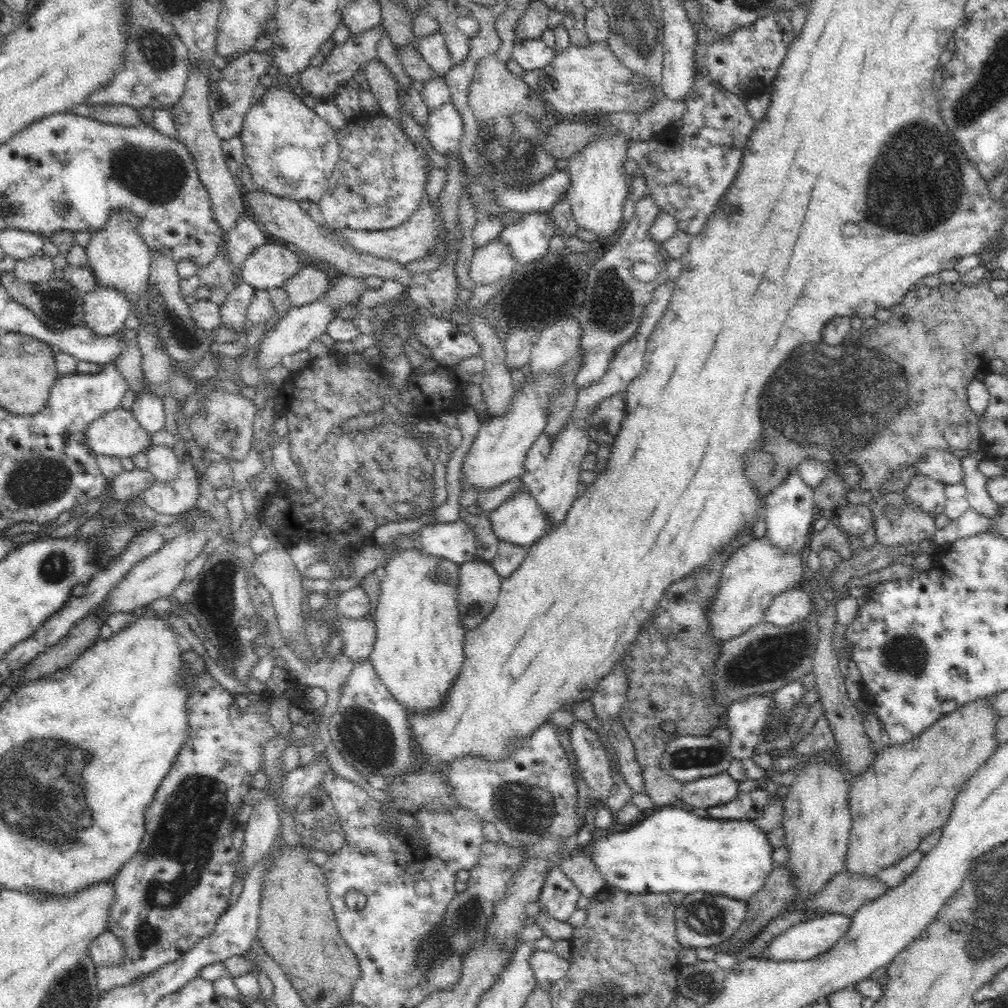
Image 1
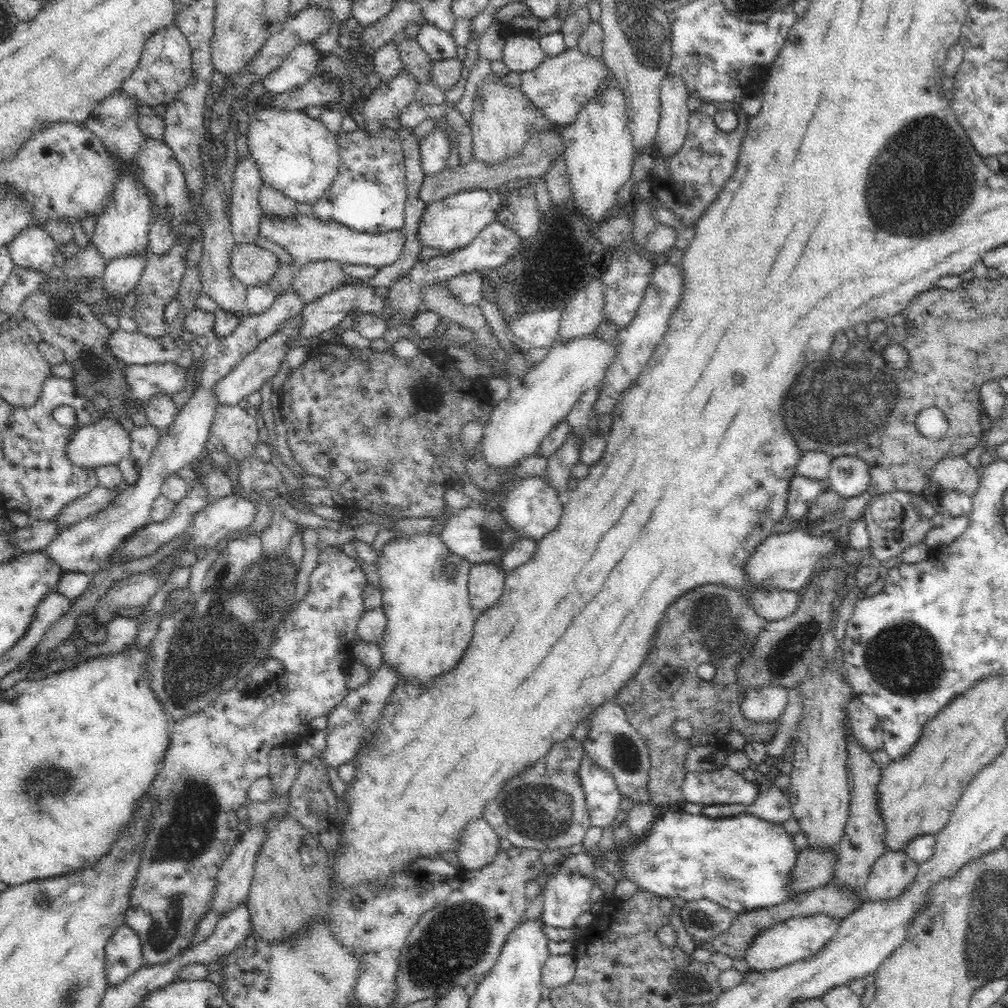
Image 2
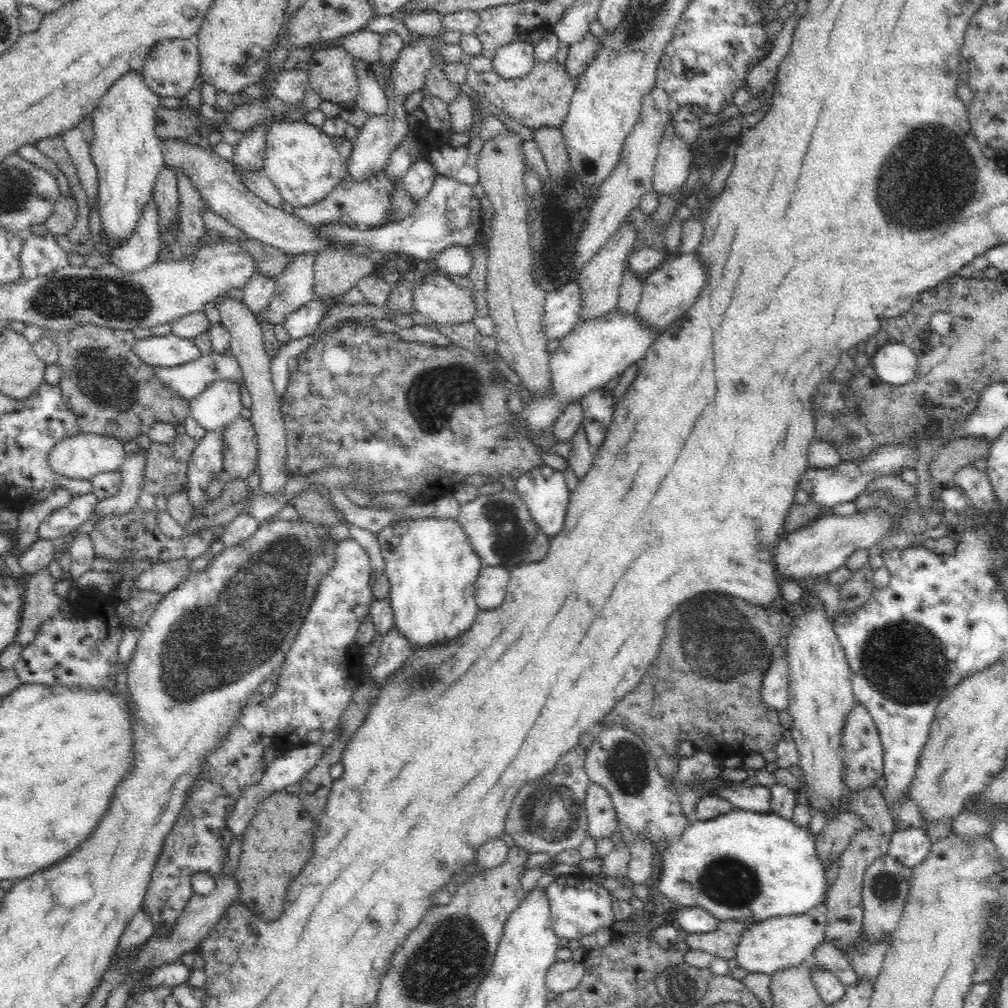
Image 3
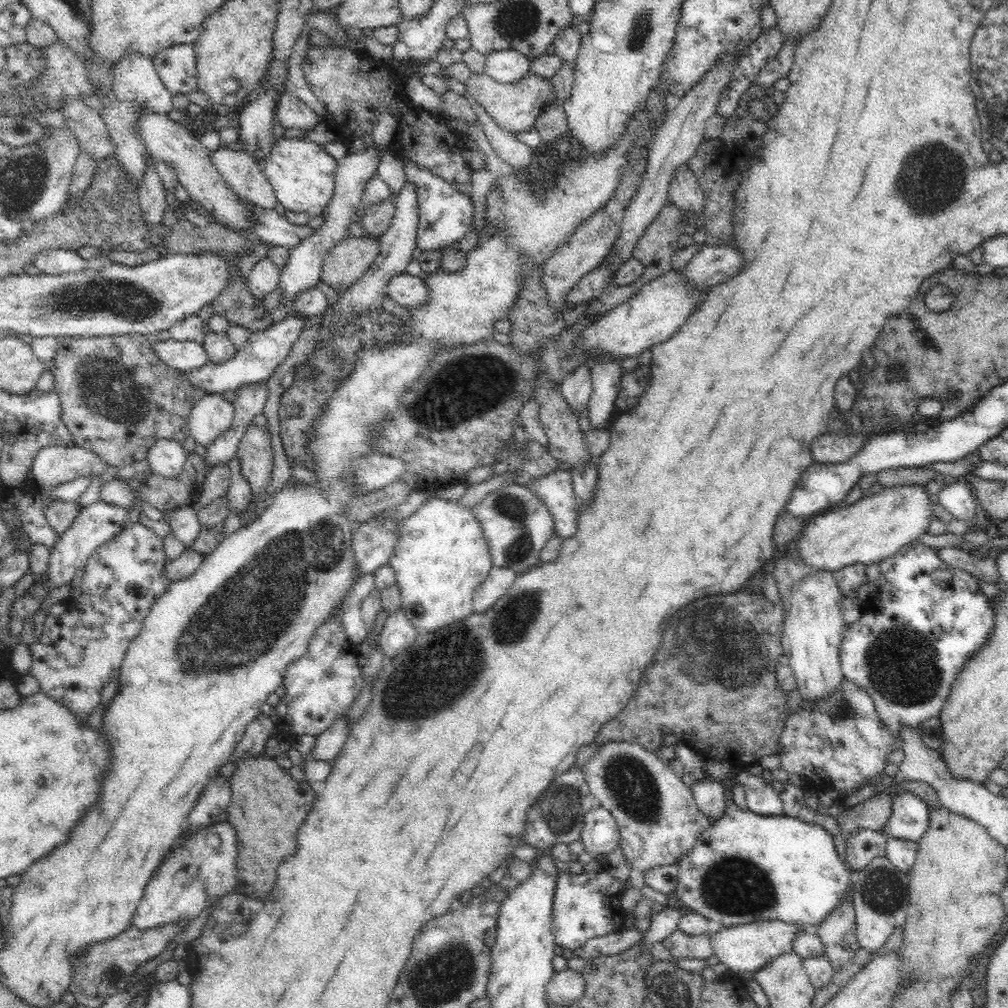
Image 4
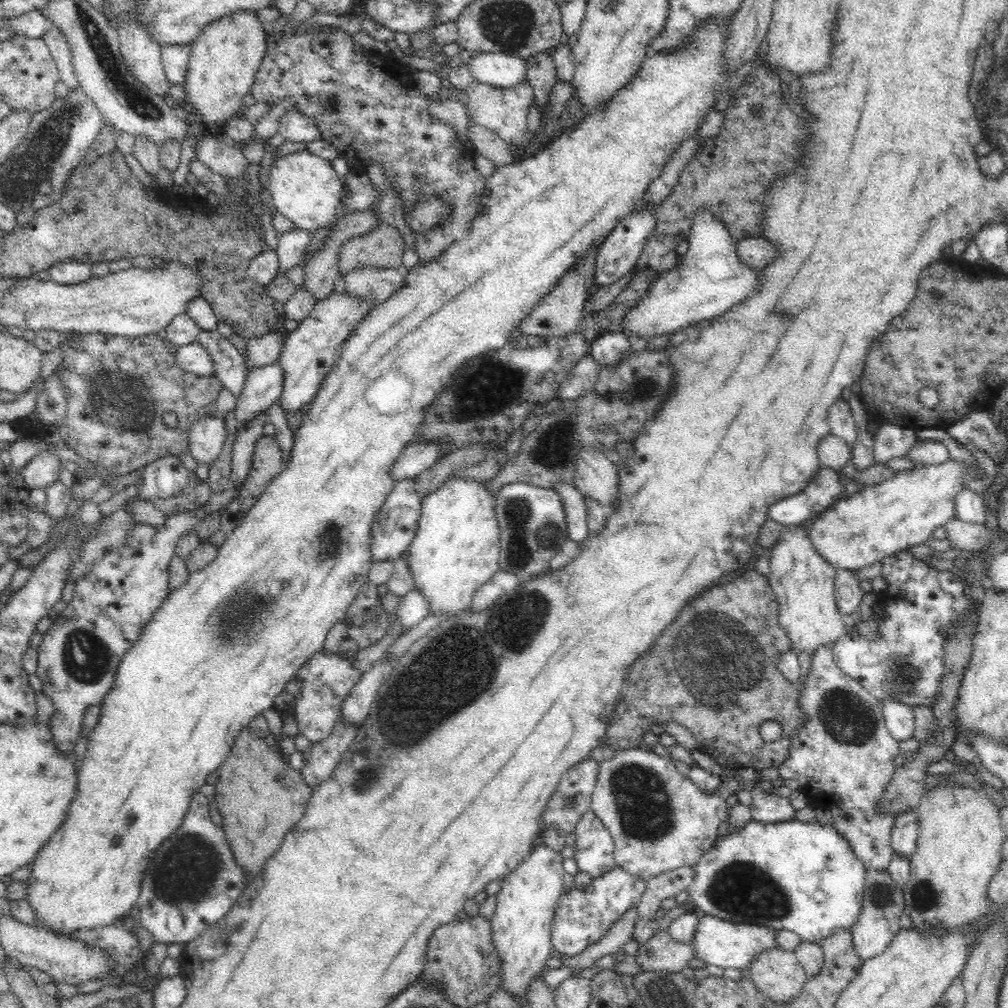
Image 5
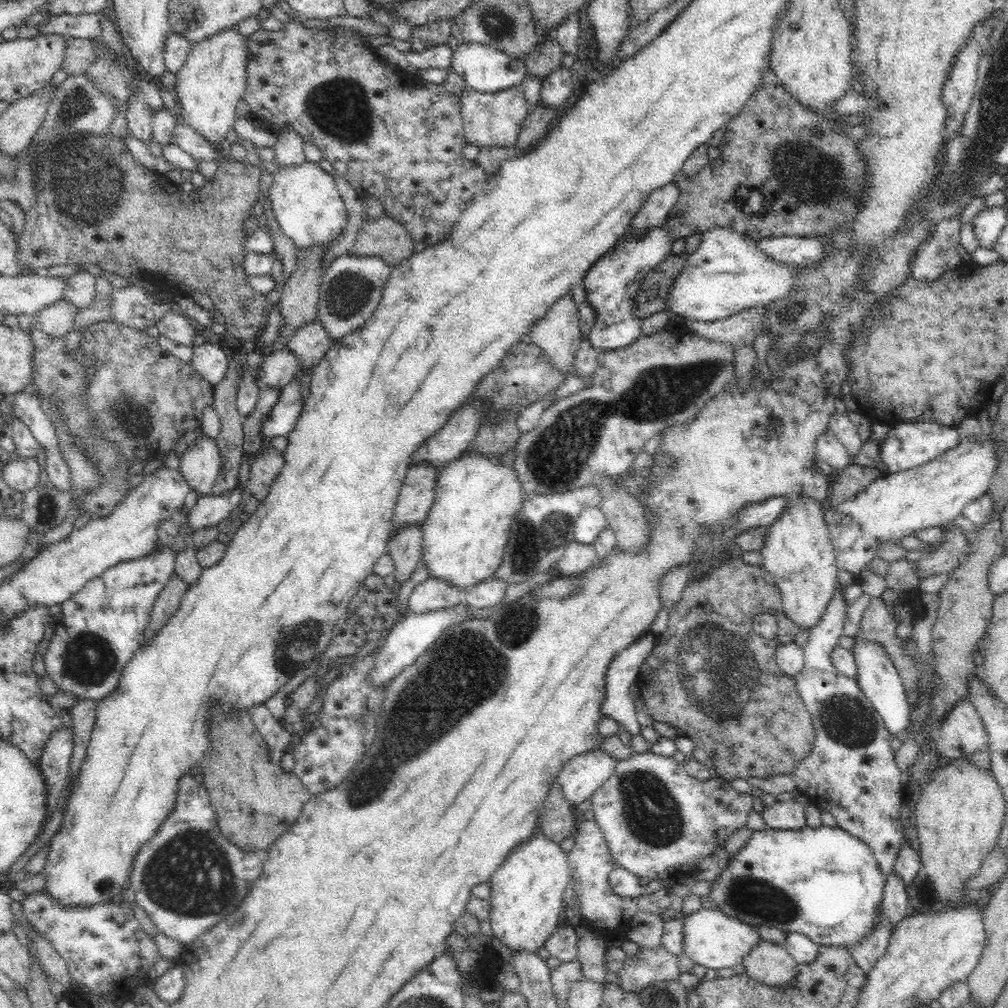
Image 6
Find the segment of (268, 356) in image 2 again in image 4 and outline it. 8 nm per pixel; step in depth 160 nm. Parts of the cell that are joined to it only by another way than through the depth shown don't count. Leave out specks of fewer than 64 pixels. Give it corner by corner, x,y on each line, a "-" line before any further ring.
208,393
203,396
194,406
189,414
189,429
195,444
208,448
223,432
230,428
234,418
234,405
226,401
222,394

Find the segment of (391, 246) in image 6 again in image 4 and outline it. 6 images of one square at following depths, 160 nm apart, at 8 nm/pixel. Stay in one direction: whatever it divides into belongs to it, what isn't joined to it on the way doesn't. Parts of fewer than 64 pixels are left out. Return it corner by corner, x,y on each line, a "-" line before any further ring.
346,236
324,257
321,280
337,292
350,288
376,260
380,252
379,239
368,236

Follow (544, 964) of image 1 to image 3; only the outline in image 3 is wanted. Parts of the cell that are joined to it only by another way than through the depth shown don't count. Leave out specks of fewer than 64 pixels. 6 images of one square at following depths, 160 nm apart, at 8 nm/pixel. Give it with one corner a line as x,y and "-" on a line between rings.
572,958
565,961
556,961
550,966
545,985
547,991
552,992
555,996
574,990
582,980
583,964
574,961

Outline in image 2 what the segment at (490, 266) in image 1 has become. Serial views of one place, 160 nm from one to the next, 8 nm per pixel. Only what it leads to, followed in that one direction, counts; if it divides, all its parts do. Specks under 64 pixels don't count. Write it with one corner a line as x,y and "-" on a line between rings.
479,270
459,274
446,280
444,291
448,291
448,294
456,297
462,305
480,305
483,303
481,286
485,277
486,271

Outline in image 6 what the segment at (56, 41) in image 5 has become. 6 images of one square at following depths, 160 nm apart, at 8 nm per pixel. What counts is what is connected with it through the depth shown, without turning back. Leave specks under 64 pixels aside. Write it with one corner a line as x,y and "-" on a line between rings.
67,37
68,45
66,45
66,60
62,62
62,69
68,75
77,76
83,74
96,64
96,47
94,47
94,40
80,39
74,37

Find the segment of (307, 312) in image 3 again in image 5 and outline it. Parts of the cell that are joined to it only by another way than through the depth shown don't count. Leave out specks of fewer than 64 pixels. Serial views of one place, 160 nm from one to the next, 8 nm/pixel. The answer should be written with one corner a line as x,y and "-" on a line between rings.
273,330
262,336
248,339
243,354
247,367
252,369
254,366
266,366
279,360
286,336
286,332
282,334

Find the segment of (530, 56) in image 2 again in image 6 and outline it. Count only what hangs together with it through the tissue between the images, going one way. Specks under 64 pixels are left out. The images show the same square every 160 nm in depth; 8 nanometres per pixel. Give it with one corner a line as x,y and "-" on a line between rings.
460,43
453,51
449,70
458,74
466,82
467,89
484,94
504,91
506,88
520,85
528,72
522,59
478,43

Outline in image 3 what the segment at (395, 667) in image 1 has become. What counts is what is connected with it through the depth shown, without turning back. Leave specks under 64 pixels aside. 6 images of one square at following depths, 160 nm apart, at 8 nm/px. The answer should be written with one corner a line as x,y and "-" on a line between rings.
445,517
402,518
376,534
389,578
395,627
414,647
446,644
476,620
476,580
482,559
474,551
462,525

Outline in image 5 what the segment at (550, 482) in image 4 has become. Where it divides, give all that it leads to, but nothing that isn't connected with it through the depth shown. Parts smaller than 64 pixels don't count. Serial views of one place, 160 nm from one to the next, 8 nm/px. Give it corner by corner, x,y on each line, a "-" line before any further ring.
574,482
562,483
556,488
561,493
564,503
566,521
568,521
568,537
578,544
584,543
589,537
589,512
585,498
576,491

